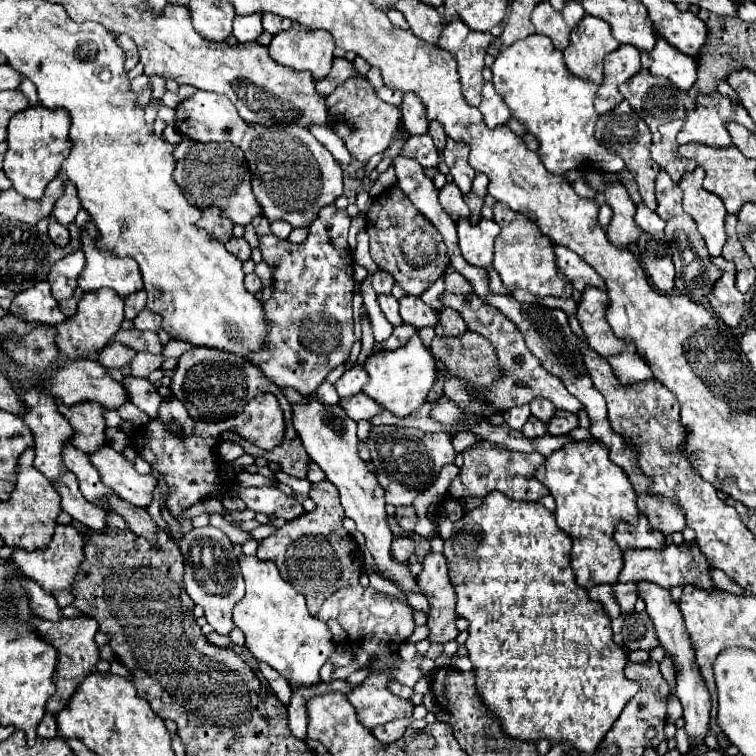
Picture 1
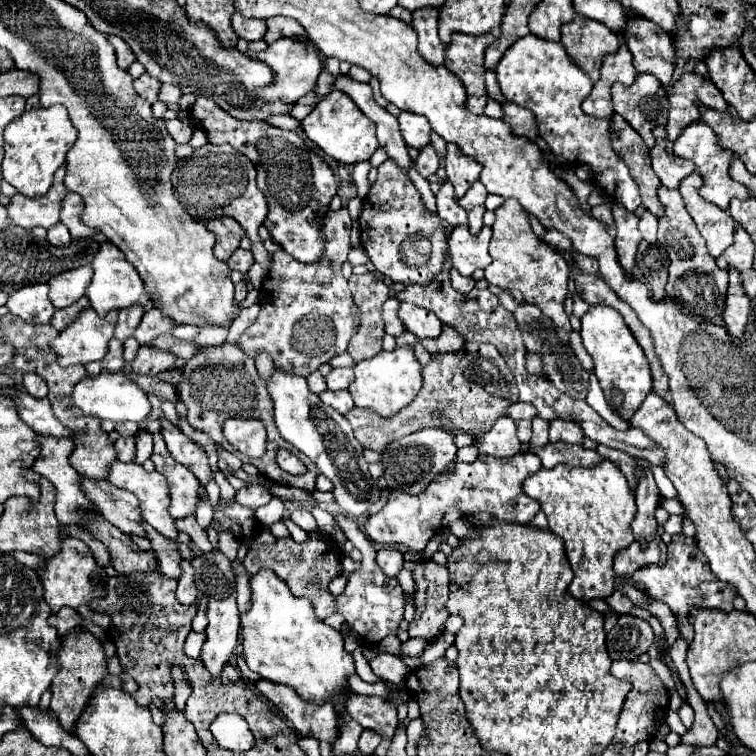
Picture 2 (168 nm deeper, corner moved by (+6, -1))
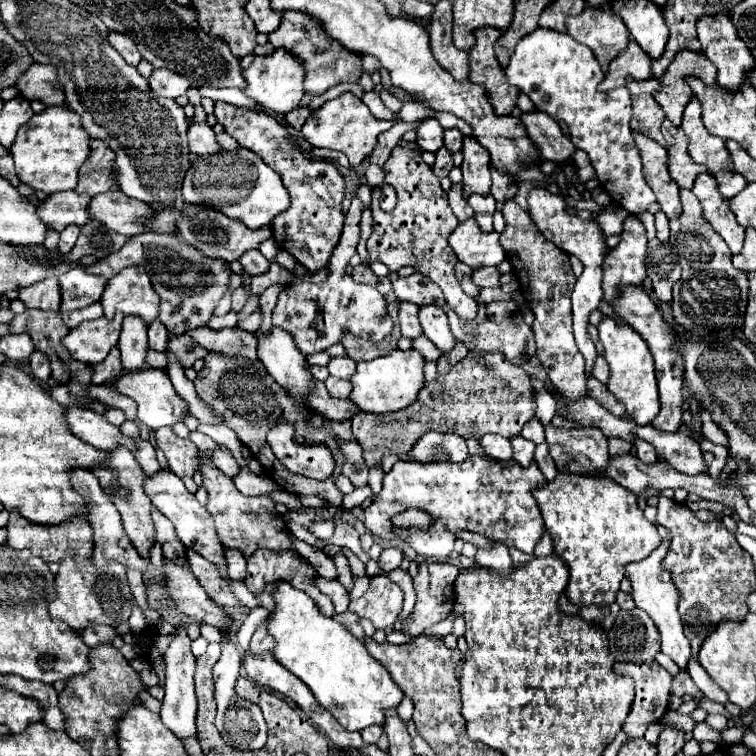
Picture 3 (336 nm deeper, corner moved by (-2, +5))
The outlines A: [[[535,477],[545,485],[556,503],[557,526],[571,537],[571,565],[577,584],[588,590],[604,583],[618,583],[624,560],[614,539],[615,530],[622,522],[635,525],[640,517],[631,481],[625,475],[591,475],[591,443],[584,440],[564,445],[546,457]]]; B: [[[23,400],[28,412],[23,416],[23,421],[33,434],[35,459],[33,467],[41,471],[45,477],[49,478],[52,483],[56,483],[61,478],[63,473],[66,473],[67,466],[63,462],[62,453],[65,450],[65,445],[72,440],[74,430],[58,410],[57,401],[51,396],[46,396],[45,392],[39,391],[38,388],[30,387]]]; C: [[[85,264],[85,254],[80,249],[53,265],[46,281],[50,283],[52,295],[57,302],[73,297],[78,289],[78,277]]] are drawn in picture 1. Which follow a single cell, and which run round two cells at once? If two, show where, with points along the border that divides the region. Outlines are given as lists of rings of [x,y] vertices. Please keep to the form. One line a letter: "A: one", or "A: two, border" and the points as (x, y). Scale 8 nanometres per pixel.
A: one
B: one
C: one

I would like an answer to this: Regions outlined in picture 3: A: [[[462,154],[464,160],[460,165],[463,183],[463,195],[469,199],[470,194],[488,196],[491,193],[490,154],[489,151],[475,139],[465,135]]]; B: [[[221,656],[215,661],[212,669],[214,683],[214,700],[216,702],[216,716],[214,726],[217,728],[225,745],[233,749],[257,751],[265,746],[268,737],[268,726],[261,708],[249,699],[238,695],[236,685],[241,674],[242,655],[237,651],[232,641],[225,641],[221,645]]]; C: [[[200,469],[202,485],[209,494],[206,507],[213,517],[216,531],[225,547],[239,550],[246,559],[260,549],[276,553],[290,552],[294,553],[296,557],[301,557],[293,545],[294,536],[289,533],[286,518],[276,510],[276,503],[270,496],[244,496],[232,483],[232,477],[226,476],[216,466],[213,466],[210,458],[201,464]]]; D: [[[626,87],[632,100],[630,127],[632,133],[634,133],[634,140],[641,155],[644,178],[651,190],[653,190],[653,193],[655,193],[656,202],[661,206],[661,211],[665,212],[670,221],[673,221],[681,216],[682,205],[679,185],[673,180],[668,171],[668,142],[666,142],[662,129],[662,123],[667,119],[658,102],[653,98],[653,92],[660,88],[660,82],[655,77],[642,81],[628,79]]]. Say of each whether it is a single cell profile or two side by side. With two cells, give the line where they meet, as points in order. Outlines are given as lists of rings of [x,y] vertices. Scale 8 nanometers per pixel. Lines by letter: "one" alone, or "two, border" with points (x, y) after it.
A: one
B: one
C: one
D: two, border (634, 133), (645, 135), (666, 149)

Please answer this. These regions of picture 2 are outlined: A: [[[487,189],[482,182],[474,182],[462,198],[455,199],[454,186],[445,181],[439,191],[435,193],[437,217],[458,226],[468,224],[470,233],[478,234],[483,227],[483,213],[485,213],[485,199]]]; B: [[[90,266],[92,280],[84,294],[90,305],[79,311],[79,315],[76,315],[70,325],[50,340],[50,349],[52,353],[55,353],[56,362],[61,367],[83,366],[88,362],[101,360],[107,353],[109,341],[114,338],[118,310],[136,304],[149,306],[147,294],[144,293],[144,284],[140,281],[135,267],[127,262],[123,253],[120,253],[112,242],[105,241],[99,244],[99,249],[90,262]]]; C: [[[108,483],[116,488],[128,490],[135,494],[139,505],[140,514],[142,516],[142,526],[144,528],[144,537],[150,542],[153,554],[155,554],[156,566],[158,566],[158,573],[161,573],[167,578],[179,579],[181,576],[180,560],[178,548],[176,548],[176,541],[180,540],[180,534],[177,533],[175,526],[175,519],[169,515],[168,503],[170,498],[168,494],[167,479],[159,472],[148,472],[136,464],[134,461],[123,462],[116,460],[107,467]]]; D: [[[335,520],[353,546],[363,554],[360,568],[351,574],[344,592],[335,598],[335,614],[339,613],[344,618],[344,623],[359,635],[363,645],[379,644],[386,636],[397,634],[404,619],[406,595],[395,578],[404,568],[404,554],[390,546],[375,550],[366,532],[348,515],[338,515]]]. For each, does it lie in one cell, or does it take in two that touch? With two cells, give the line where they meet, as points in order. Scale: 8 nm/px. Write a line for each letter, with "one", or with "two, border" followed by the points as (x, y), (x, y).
A: two, border (458, 199), (457, 202), (467, 214), (466, 222)
B: two, border (90, 304), (90, 307), (100, 315), (104, 315), (111, 309), (117, 311)
C: two, border (142, 521), (144, 520), (164, 536), (175, 541)
D: two, border (378, 551), (375, 556), (378, 565), (387, 575), (394, 577)

